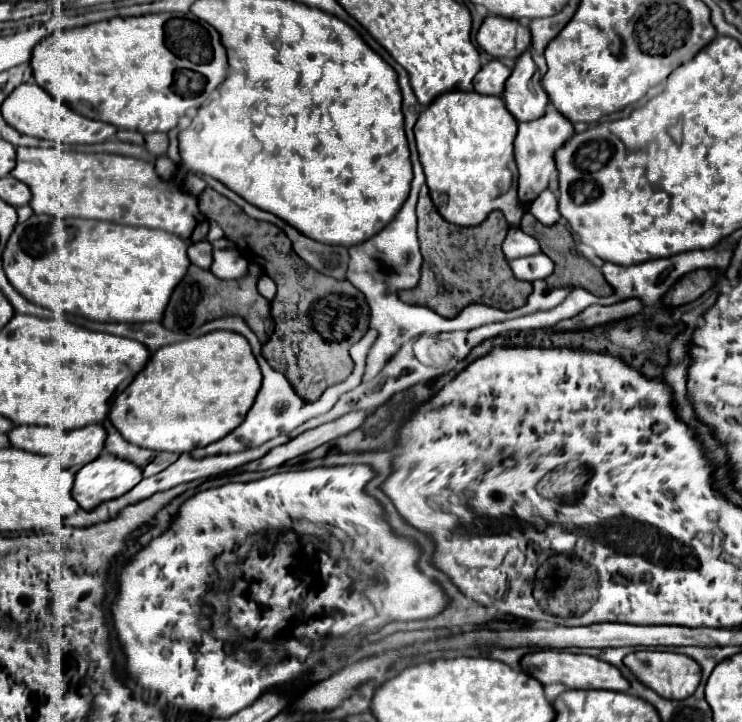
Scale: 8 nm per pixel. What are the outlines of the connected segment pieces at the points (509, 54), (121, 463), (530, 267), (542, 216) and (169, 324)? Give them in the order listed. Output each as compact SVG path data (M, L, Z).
M486 16L476 40L480 48L486 50L490 56L514 60L524 54L532 44L528 26L502 16Z
M102 452L92 464L76 472L72 496L84 510L92 510L106 500L130 492L140 480L142 472L136 464Z
M534 254L534 256L524 256L510 260L510 268L518 280L534 282L534 280L544 280L546 276L552 274L554 264L546 254Z
M544 190L532 204L530 212L544 224L544 226L554 226L560 222L560 212L558 212L558 200L550 190Z
M252 264L252 272L248 272L248 276L244 280L220 280L210 270L190 266L186 278L176 286L176 290L166 306L162 324L168 330L192 334L192 330L200 328L200 324L204 324L216 316L224 316L224 312L238 314L244 320L248 320L248 326L256 332L256 336L264 344L270 338L270 334L274 332L274 318L270 314L270 302L264 296L260 296L256 290L256 276L260 272L262 272L260 266Z

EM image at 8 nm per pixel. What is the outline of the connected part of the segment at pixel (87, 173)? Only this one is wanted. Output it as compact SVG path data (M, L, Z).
M54 144L52 148L18 148L16 168L10 174L30 188L32 192L30 206L36 214L52 214L60 218L80 216L80 218L110 220L116 224L148 226L148 228L172 232L182 240L188 240L188 244L206 240L210 230L208 220L198 210L198 198L185 192L180 183L173 186L173 180L160 178L154 162L132 158L132 156L120 156L120 154L68 152L60 144Z

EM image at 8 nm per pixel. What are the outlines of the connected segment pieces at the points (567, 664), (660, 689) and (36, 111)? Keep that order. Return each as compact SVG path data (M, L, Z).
M532 652L524 656L522 670L540 680L542 684L560 682L568 688L600 688L600 690L616 690L626 692L630 688L630 682L620 674L620 670L608 662L602 662L588 654L570 654L570 652Z
M638 650L632 652L624 658L624 664L638 676L638 680L652 688L656 694L664 696L664 698L672 698L672 700L682 700L692 696L692 692L696 692L698 684L700 684L700 676L702 676L702 668L700 664L684 654L674 654L674 652L652 652L652 650Z
M22 84L20 88L16 88L16 92L12 92L8 100L4 100L2 112L4 112L4 120L8 120L8 124L18 132L36 138L48 138L60 144L98 144L98 142L106 142L116 134L116 128L112 124L96 122L76 114L72 108L56 100L50 92L46 92L38 84Z

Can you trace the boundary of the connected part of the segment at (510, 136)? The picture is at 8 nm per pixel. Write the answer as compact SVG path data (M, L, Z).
M446 92L438 96L418 118L414 126L420 162L426 174L430 196L440 216L456 226L478 226L492 210L502 210L508 224L518 226L524 210L516 198L514 172L514 138L518 122L506 110L502 98L482 96L478 92Z

